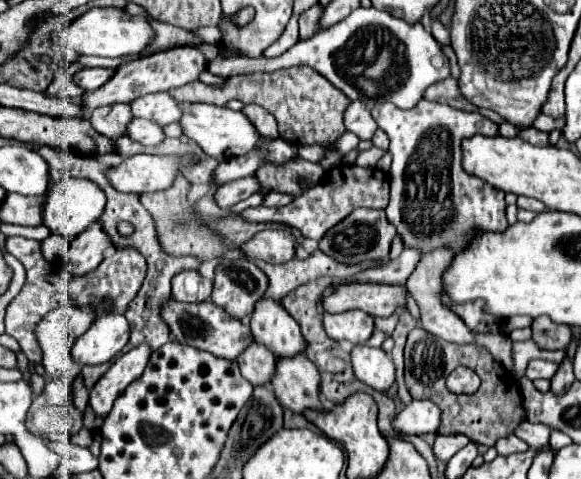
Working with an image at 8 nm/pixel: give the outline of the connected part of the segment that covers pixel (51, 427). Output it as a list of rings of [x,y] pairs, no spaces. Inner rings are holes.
[[[87,303],[81,307],[59,307],[43,317],[37,325],[37,341],[43,351],[43,367],[45,367],[45,389],[33,399],[33,405],[27,413],[27,429],[39,437],[51,441],[69,441],[83,427],[83,413],[73,405],[71,389],[73,379],[81,371],[81,367],[73,361],[71,349],[79,335],[83,335],[95,323],[95,307],[111,307],[111,303]]]

